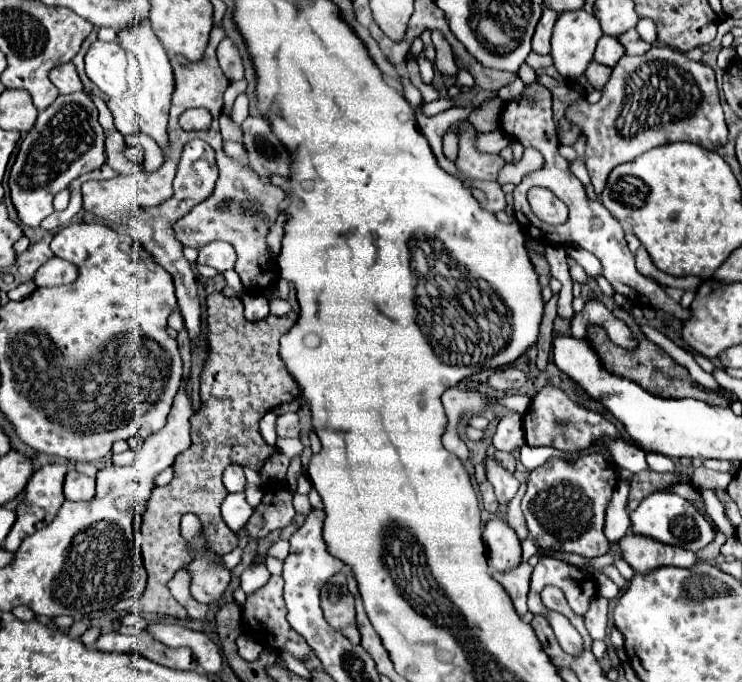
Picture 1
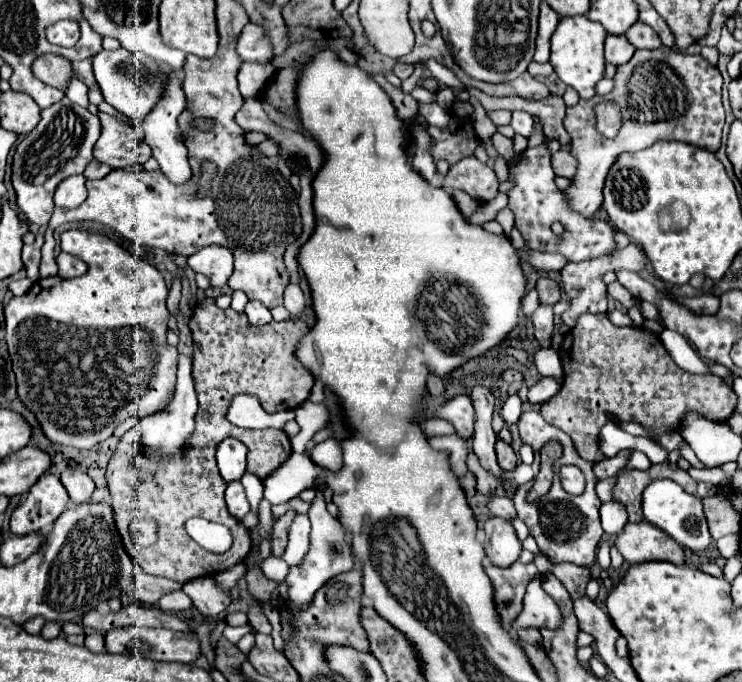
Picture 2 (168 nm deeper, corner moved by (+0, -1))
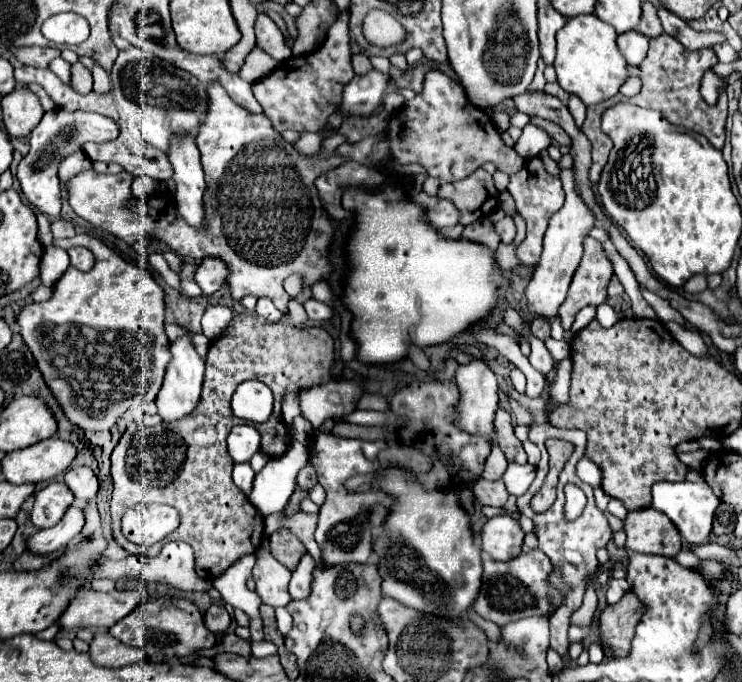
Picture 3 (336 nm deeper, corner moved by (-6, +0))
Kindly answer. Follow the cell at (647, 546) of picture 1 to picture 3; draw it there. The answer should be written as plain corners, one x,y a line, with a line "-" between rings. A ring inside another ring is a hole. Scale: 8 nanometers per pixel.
651,507
633,511
625,519
627,547
637,553
675,557
681,551
681,535
665,513

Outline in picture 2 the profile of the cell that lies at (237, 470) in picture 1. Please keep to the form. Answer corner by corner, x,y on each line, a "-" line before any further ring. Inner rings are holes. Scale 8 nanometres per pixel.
227,438
217,448
217,464
225,482
235,482
245,474
247,448
239,440

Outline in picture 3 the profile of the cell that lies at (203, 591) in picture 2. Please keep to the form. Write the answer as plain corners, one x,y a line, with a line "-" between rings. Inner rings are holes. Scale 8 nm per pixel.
211,605
203,617
205,627
215,633
215,635
223,635
229,625
231,625
231,615
227,613
227,609
223,605

